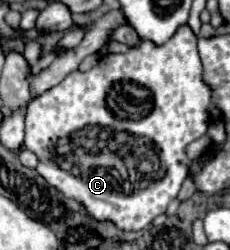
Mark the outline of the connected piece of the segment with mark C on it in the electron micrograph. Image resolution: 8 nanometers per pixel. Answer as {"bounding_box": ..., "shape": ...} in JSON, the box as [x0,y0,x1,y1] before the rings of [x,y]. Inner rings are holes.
{"bounding_box":[26,24,210,232],"shape":[[[184,24],[184,26],[180,26],[180,30],[176,30],[176,34],[164,46],[156,46],[154,42],[140,42],[138,48],[130,48],[124,54],[106,54],[98,60],[98,64],[94,68],[90,68],[86,72],[74,70],[58,86],[32,98],[26,106],[26,148],[38,156],[36,172],[50,186],[60,190],[66,198],[76,198],[76,202],[80,202],[84,206],[84,210],[88,210],[90,218],[96,218],[98,222],[108,220],[118,230],[124,230],[124,232],[138,232],[138,230],[146,228],[156,216],[164,214],[168,204],[178,196],[178,190],[186,178],[186,166],[190,162],[184,152],[186,144],[204,136],[204,132],[208,128],[206,120],[208,120],[208,110],[210,110],[210,88],[202,80],[202,62],[200,62],[198,50],[196,50],[196,40],[198,38],[192,32],[192,28],[188,24]],[[122,166],[124,166],[124,182],[120,182],[120,178],[118,178],[118,172],[122,170]],[[132,170],[138,172],[138,184],[136,184],[136,180],[134,180],[134,184],[128,180]]]}

